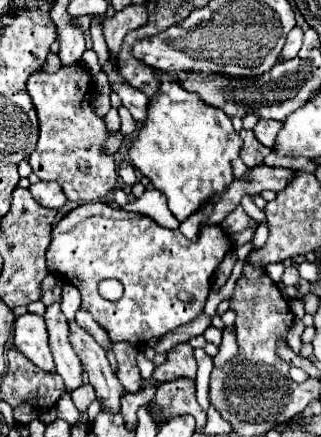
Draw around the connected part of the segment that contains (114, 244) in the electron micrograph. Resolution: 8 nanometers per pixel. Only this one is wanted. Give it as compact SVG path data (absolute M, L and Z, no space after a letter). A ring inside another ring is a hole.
M90 202L74 208L64 216L52 230L52 244L46 252L50 272L58 272L64 282L74 284L82 294L82 306L94 316L94 320L108 332L112 342L126 340L130 344L146 344L152 338L160 338L166 332L192 322L204 312L206 298L210 294L210 280L224 256L234 248L232 240L224 234L220 226L200 228L198 240L192 242L178 230L168 230L158 226L152 218L142 214L126 214L124 210L112 210L104 202ZM102 278L116 278L124 286L124 294L118 302L108 302L98 294L98 282ZM178 290L194 294L194 302L186 304L176 298Z

